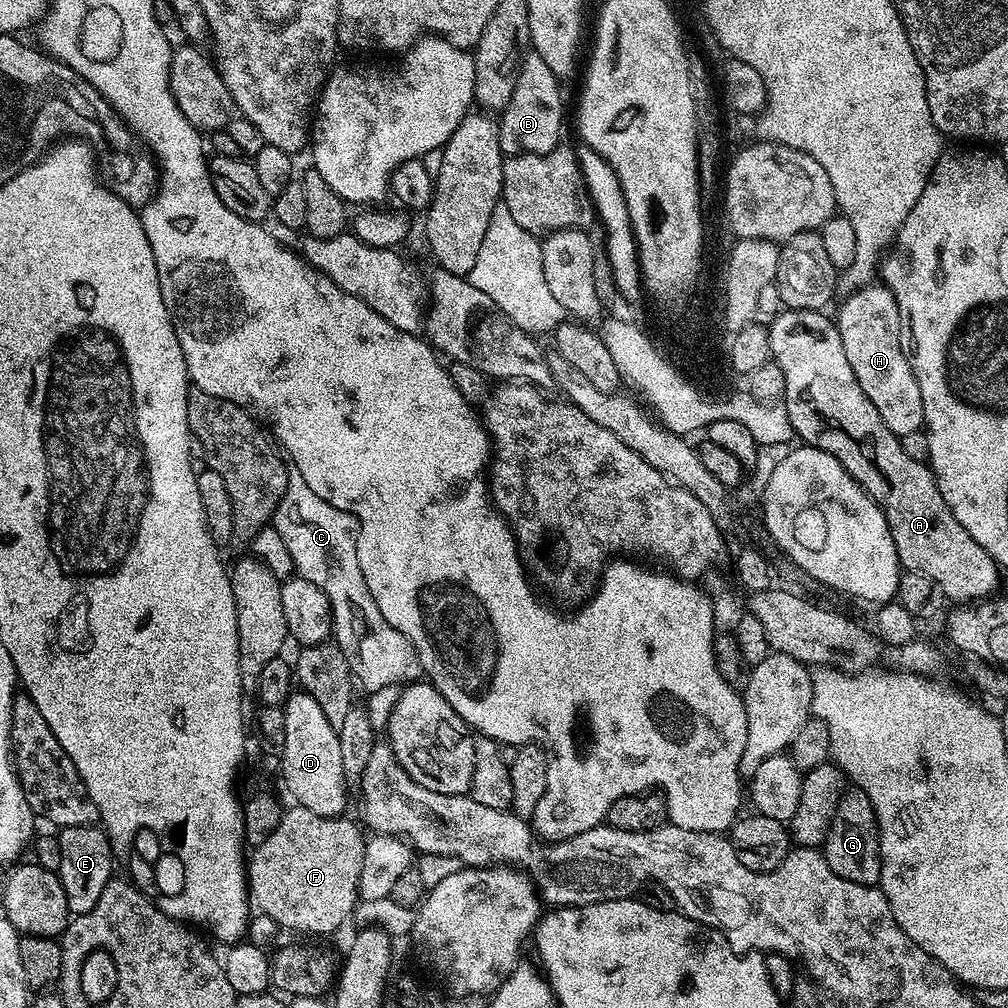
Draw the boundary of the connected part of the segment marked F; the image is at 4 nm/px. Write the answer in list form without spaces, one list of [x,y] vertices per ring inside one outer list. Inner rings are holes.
[[[292,806],[285,811],[274,834],[270,834],[262,846],[251,849],[246,864],[251,903],[255,907],[257,904],[260,907],[257,909],[281,929],[289,928],[292,932],[332,932],[344,923],[349,923],[360,894],[358,878],[362,874],[366,836],[360,833],[359,823],[356,825],[348,819],[344,816],[314,814],[314,810]]]

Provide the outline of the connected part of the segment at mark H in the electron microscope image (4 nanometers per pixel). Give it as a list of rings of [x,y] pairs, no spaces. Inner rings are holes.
[[[876,282],[866,288],[860,288],[851,293],[848,300],[840,308],[838,327],[842,346],[846,350],[846,359],[849,360],[866,398],[874,402],[878,414],[882,414],[882,422],[895,436],[905,436],[921,431],[924,427],[924,411],[922,410],[922,390],[918,390],[918,378],[914,378],[914,370],[908,361],[905,341],[902,339],[900,327],[900,311],[896,305],[894,294],[883,283]]]

